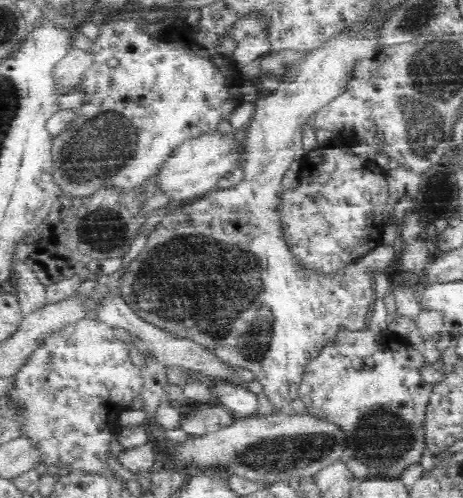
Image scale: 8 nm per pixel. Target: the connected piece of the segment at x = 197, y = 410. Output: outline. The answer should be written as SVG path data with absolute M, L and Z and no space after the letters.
M213 403L208 407L194 407L184 412L182 424L180 424L180 436L206 436L210 432L232 426L237 421L226 407Z

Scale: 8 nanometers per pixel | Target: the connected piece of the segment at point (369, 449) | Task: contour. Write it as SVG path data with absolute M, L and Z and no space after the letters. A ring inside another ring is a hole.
M390 325L381 332L372 332L368 328L357 331L341 328L307 364L298 388L298 406L338 423L345 432L348 450L342 459L348 462L359 480L371 476L398 477L409 464L420 462L427 455L424 422L435 388L434 367L431 357L412 346L399 326Z

